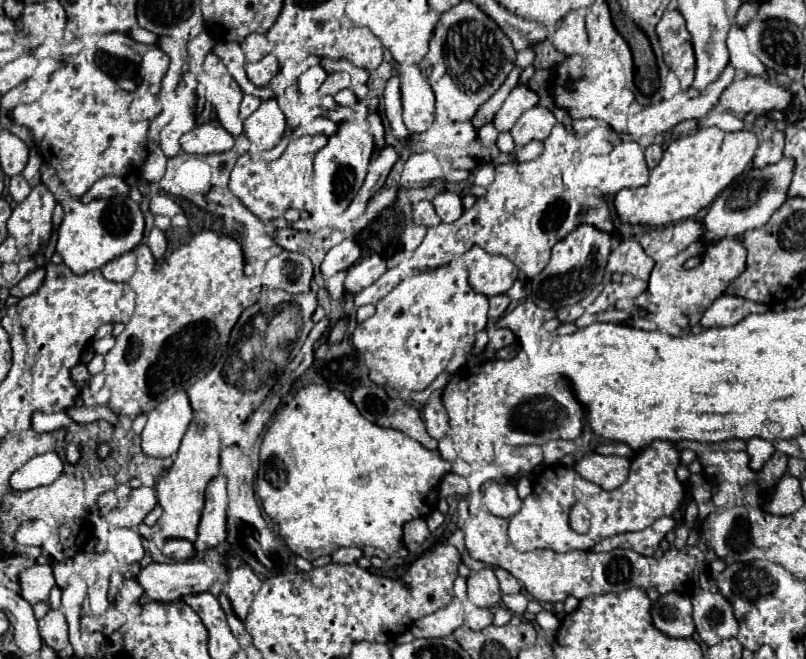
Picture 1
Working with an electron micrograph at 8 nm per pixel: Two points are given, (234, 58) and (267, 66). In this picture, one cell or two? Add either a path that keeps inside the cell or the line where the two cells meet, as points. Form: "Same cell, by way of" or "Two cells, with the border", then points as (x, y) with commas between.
Two cells, with the border (247, 62), (245, 68), (248, 79), (250, 79), (250, 81), (254, 85), (256, 85), (256, 87), (268, 86)

